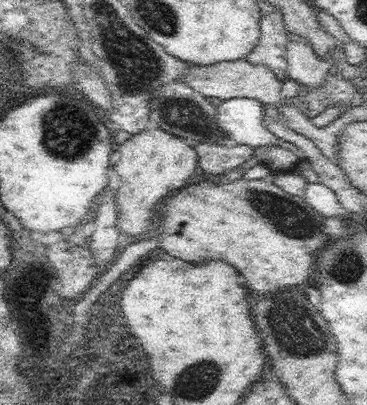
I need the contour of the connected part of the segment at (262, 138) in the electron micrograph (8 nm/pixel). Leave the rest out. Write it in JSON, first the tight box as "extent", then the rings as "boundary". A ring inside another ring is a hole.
{"extent":[216,98,278,147],"boundary":[[[230,98],[216,107],[216,126],[236,144],[254,147],[276,144],[278,138],[264,125],[264,108],[254,98]]]}

